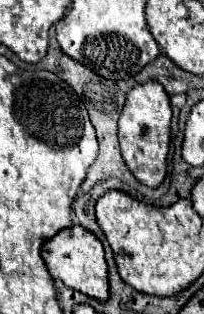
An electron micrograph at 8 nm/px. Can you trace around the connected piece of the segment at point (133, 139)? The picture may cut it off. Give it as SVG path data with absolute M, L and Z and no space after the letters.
M146 81L128 91L126 105L120 113L120 147L122 157L134 177L148 187L158 187L166 175L166 155L170 143L170 97L158 81Z

